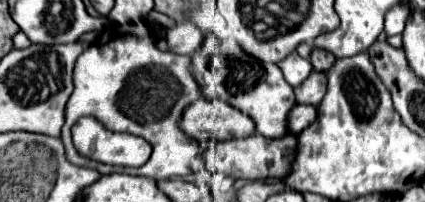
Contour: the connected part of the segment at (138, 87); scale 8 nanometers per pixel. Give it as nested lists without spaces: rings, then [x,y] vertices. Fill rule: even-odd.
[[[133,23],[104,29],[92,45],[76,59],[74,93],[66,105],[66,123],[62,127],[62,143],[66,159],[78,167],[96,169],[102,175],[128,173],[164,181],[168,177],[184,177],[204,169],[202,145],[180,129],[180,119],[192,101],[200,97],[200,87],[192,77],[192,59],[158,49],[146,23]],[[80,117],[96,117],[108,129],[140,135],[152,145],[150,159],[136,169],[112,169],[90,163],[78,155],[72,145],[70,129]]]

